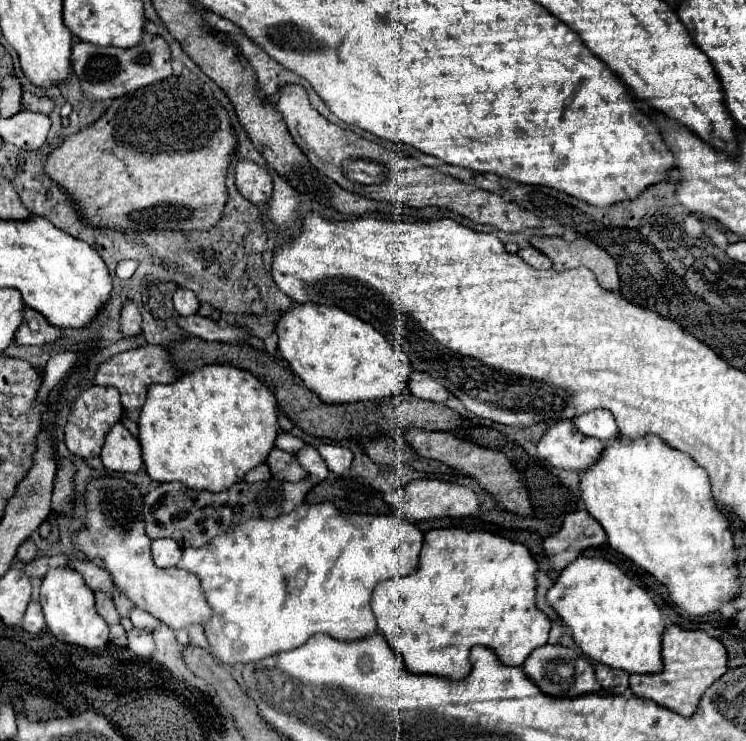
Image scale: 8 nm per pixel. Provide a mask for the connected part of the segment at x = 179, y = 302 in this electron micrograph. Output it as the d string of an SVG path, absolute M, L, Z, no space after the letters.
M177 289L175 295L173 295L173 305L175 305L175 311L179 315L195 315L197 309L199 309L199 301L197 301L197 295L189 289Z

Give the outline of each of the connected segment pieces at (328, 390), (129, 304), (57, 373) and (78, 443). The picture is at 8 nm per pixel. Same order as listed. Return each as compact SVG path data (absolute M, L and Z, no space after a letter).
M305 303L291 307L277 323L279 335L279 353L291 365L305 387L319 395L325 403L357 403L357 401L379 401L385 397L395 397L407 393L409 375L413 373L409 357L395 349L373 325L333 307Z
M127 299L123 303L123 311L121 311L121 331L127 337L137 337L141 333L141 313L135 305L135 301Z
M74 351L65 352L67 353L56 353L49 359L44 369L43 382L39 389L37 402L46 403L50 392L60 383L63 376L71 370L71 366L74 366L77 362L78 357Z
M87 387L83 389L73 407L71 413L67 417L67 425L65 425L65 445L67 449L77 455L77 457L95 457L101 453L103 443L105 443L105 435L107 431L121 419L123 415L123 407L119 401L119 391L115 387Z

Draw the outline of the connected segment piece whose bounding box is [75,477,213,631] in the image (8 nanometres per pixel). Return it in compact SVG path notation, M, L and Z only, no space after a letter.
M101 477L91 481L85 495L87 527L75 537L75 545L87 559L105 561L107 571L135 607L151 613L169 629L179 631L195 623L205 627L213 609L205 601L205 591L197 575L179 567L159 569L151 559L151 539L145 535L141 519L141 497L141 491L125 479Z

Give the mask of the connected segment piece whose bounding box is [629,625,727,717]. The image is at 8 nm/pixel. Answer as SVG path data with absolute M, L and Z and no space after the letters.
M677 625L663 633L663 671L653 675L631 675L629 689L635 697L655 701L657 705L691 717L703 693L727 671L727 651L721 641L709 637L705 631L685 631Z

